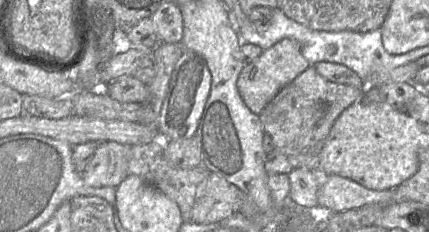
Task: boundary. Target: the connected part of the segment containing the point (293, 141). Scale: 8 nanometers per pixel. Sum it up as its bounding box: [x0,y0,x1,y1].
[259,66,364,172]

